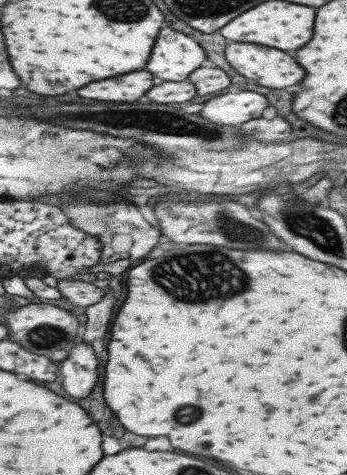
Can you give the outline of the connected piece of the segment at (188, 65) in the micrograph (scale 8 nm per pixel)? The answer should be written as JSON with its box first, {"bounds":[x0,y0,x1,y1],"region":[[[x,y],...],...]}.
{"bounds":[148,28,208,82],"region":[[[164,28],[161,32],[158,48],[154,48],[148,70],[154,76],[170,82],[188,81],[190,74],[208,60],[208,52],[204,47],[198,46],[194,37],[179,30]]]}

